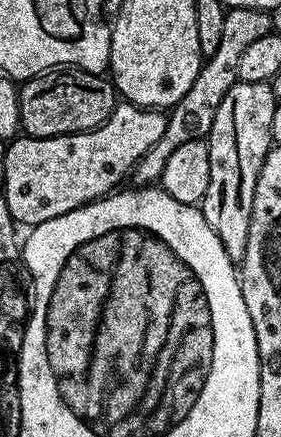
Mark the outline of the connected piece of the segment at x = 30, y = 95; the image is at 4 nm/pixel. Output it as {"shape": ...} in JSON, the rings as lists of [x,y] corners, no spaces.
{"shape":[[[54,69],[45,71],[42,75],[34,75],[31,79],[26,79],[19,87],[19,117],[21,118],[21,131],[30,139],[50,139],[60,135],[75,135],[79,131],[93,131],[96,127],[101,126],[109,119],[109,114],[113,112],[114,107],[119,102],[119,96],[110,80],[104,74],[83,71],[80,69]]]}

